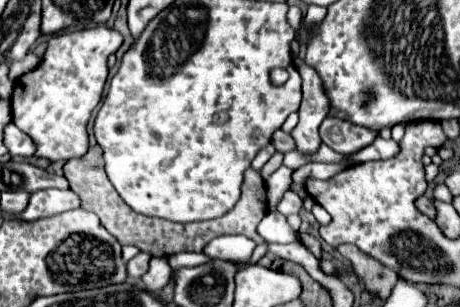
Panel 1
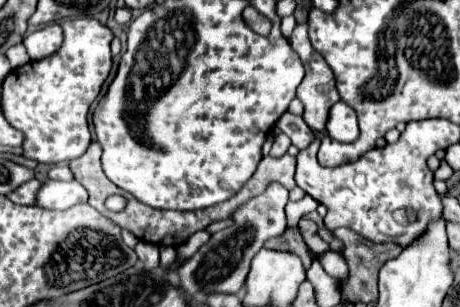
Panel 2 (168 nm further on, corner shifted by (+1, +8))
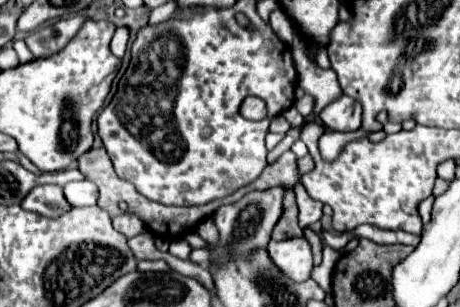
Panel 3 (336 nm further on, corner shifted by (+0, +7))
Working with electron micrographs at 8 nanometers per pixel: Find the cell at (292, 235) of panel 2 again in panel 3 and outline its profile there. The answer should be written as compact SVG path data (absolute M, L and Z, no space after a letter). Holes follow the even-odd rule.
M286 187L284 189L284 211L272 231L272 239L290 239L296 235L302 235L302 229L298 225L298 207L294 201L294 191Z

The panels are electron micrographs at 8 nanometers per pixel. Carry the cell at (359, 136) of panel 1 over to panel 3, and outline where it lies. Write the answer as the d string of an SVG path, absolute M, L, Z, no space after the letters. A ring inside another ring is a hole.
M342 95L322 109L320 119L330 131L356 131L362 125L362 107L352 97Z

